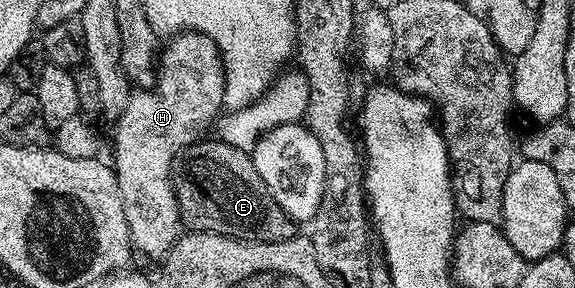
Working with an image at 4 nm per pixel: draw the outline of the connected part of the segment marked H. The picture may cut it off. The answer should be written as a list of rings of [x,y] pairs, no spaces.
[[[182,31],[168,39],[157,56],[157,75],[153,90],[132,91],[128,105],[114,121],[115,160],[113,167],[121,194],[121,206],[125,210],[125,222],[129,226],[131,247],[136,253],[144,252],[151,260],[162,261],[181,235],[181,221],[171,178],[175,161],[189,144],[196,143],[207,127],[216,123],[224,107],[226,75],[217,45],[204,33]]]

